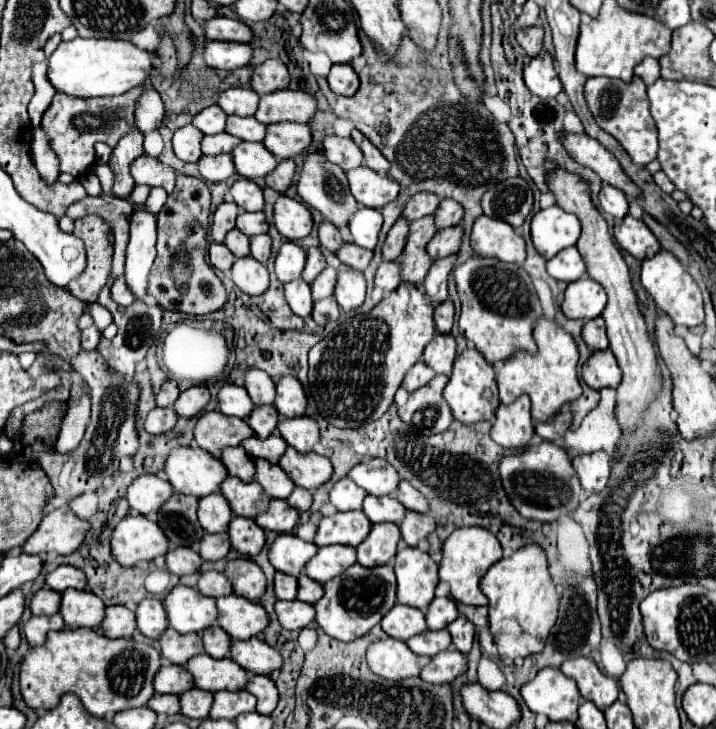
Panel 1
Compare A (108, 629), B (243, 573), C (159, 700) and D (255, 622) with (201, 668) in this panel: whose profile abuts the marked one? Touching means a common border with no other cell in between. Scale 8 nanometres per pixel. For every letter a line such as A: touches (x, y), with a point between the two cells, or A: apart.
A: apart
B: apart
C: apart
D: apart

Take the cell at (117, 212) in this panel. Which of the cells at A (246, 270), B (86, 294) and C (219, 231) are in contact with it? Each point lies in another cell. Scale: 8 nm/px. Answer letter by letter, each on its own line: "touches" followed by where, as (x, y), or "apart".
A: apart
B: touches (100, 216)
C: apart

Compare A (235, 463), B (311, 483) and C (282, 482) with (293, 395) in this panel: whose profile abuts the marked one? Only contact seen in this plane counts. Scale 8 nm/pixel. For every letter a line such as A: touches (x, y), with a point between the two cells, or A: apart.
A: apart
B: apart
C: apart

